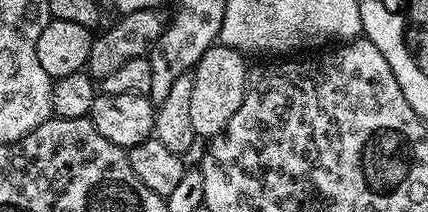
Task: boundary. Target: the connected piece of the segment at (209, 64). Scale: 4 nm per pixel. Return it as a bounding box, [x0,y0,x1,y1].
[190,43,250,138]

